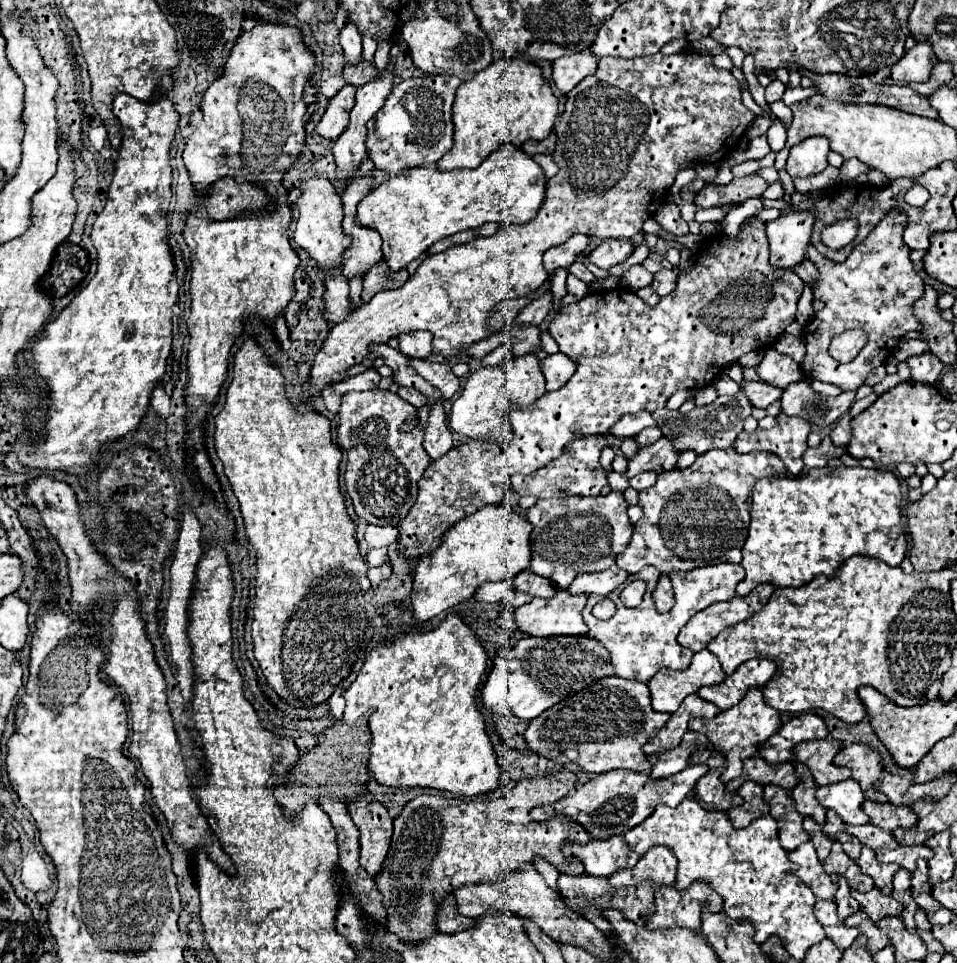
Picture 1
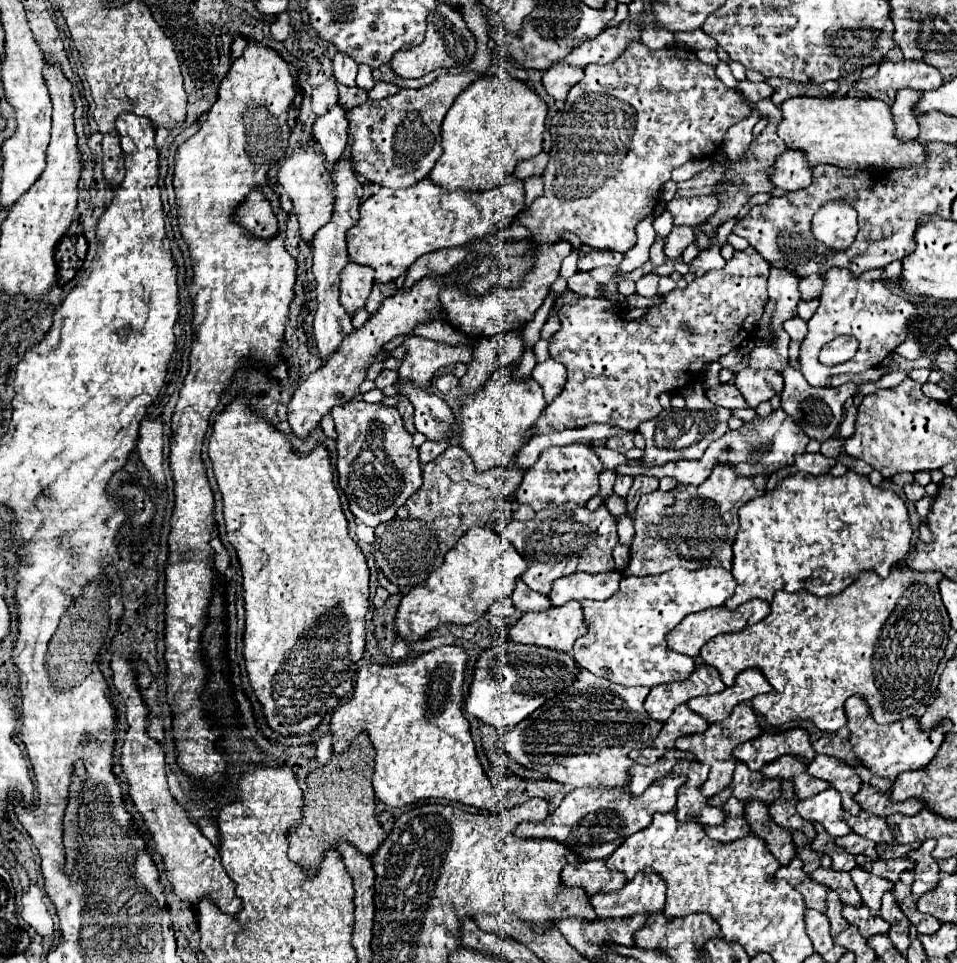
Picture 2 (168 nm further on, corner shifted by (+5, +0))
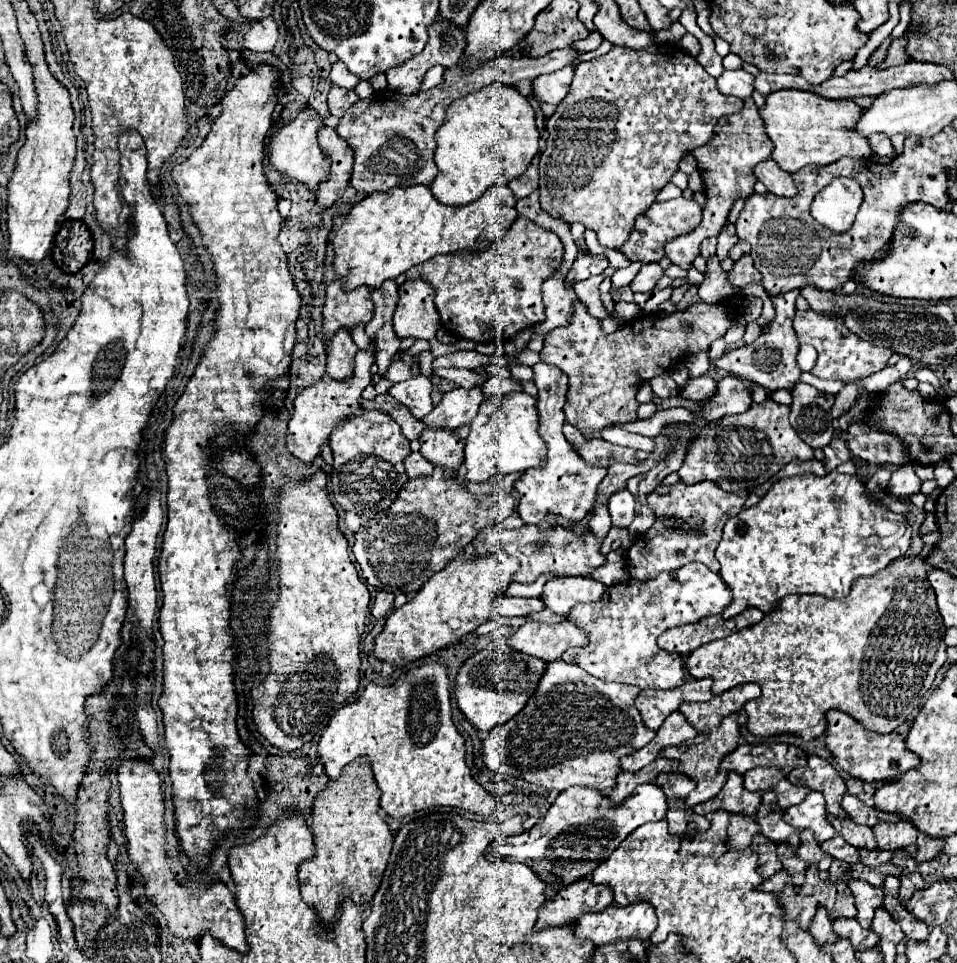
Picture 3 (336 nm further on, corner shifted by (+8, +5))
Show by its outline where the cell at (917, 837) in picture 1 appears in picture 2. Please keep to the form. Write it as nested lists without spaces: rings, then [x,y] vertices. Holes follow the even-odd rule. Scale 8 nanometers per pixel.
[[[877,844],[879,856],[881,858],[899,858],[899,856],[907,856],[913,848],[917,848],[917,844]]]

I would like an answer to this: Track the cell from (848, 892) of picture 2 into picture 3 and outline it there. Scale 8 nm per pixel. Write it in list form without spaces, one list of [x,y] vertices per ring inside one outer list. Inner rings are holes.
[[[808,867],[804,885],[798,891],[800,895],[814,895],[818,899],[818,905],[828,911],[828,917],[834,919],[852,919],[856,917],[856,907],[852,893],[848,891],[846,883],[832,883],[832,881],[822,881],[818,877],[816,867]]]

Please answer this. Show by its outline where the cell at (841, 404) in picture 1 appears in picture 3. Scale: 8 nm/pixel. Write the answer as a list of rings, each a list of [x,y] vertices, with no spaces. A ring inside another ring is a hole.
[[[798,383],[792,389],[794,403],[790,407],[790,423],[798,437],[812,449],[822,449],[832,441],[832,403],[834,395],[822,393],[812,385]]]

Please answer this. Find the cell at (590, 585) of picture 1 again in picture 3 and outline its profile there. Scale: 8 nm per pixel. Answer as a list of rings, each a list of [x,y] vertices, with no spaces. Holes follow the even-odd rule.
[[[566,577],[554,579],[544,585],[542,601],[544,605],[558,615],[568,615],[570,609],[578,603],[594,603],[604,593],[604,585],[584,577]]]

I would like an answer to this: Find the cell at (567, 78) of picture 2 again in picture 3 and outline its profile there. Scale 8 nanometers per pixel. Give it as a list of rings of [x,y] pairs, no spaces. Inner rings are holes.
[[[564,67],[560,71],[548,73],[548,75],[540,75],[532,81],[532,97],[536,101],[544,101],[550,105],[558,105],[570,89],[574,77],[574,69],[572,67]]]

